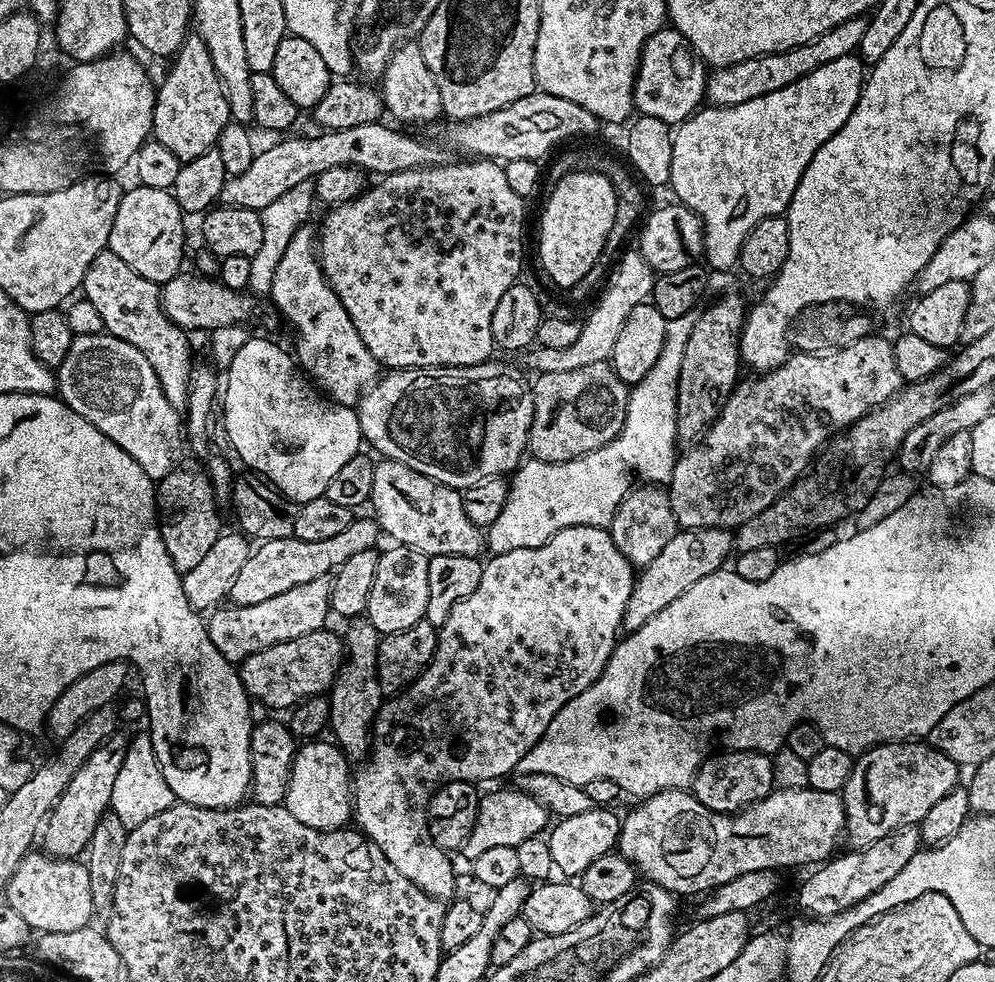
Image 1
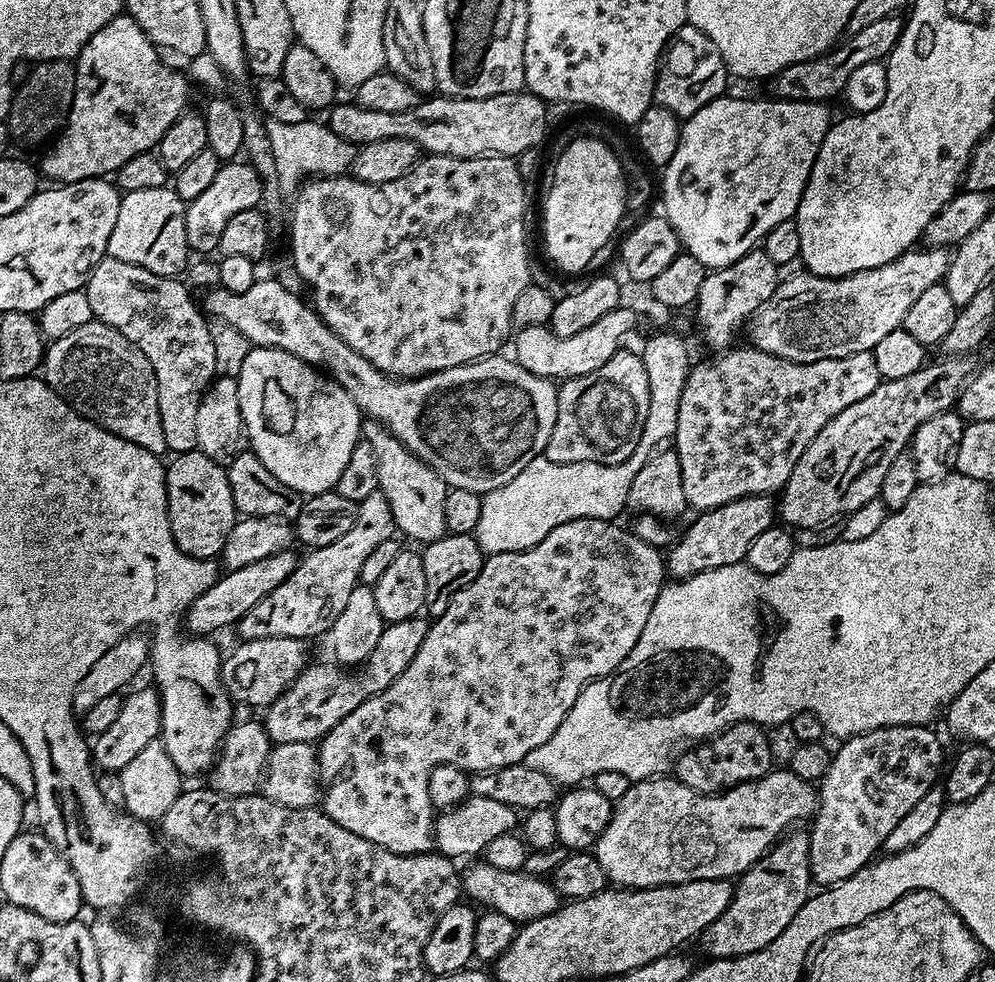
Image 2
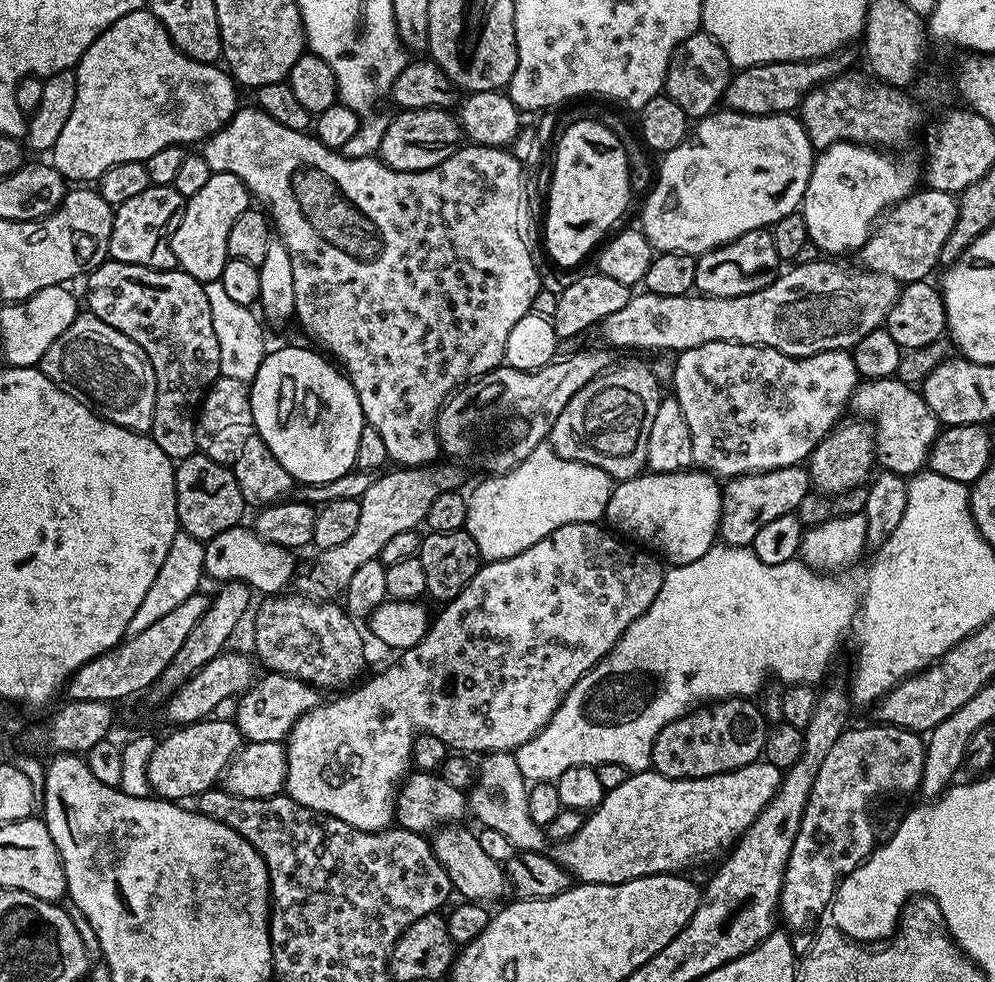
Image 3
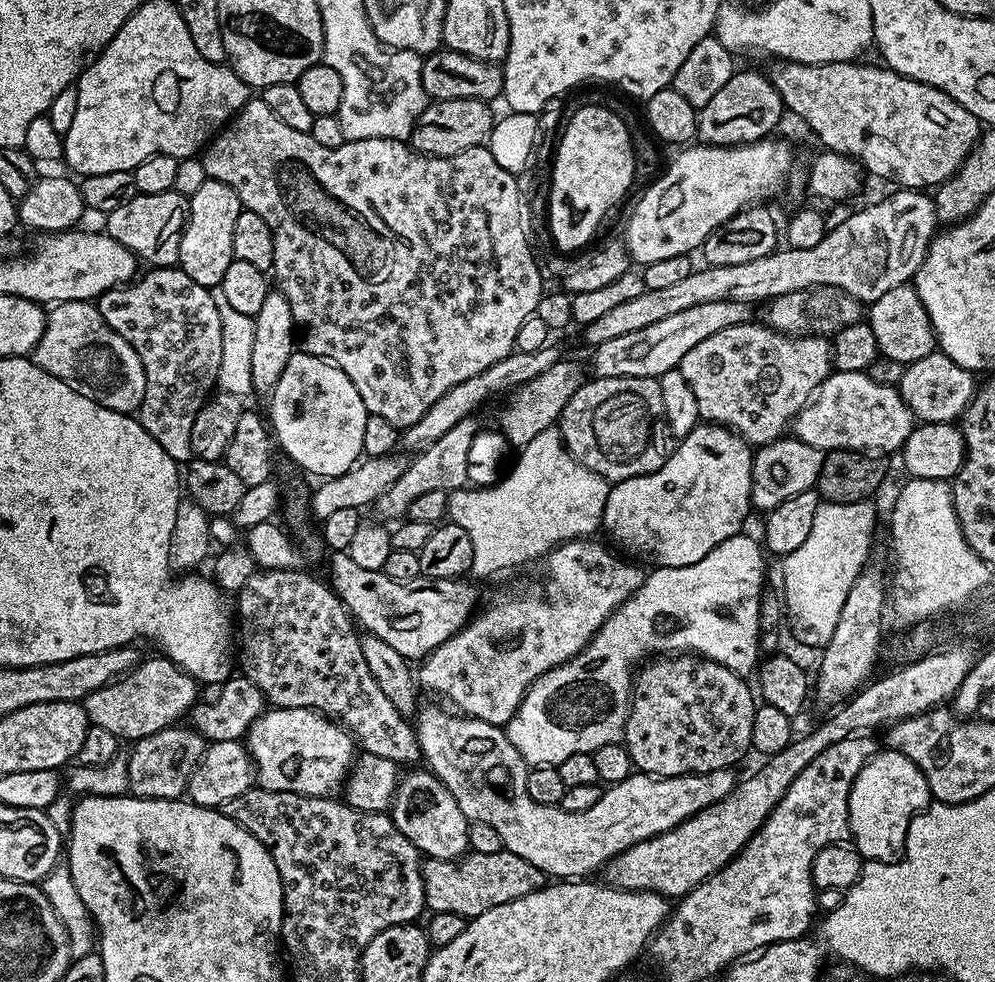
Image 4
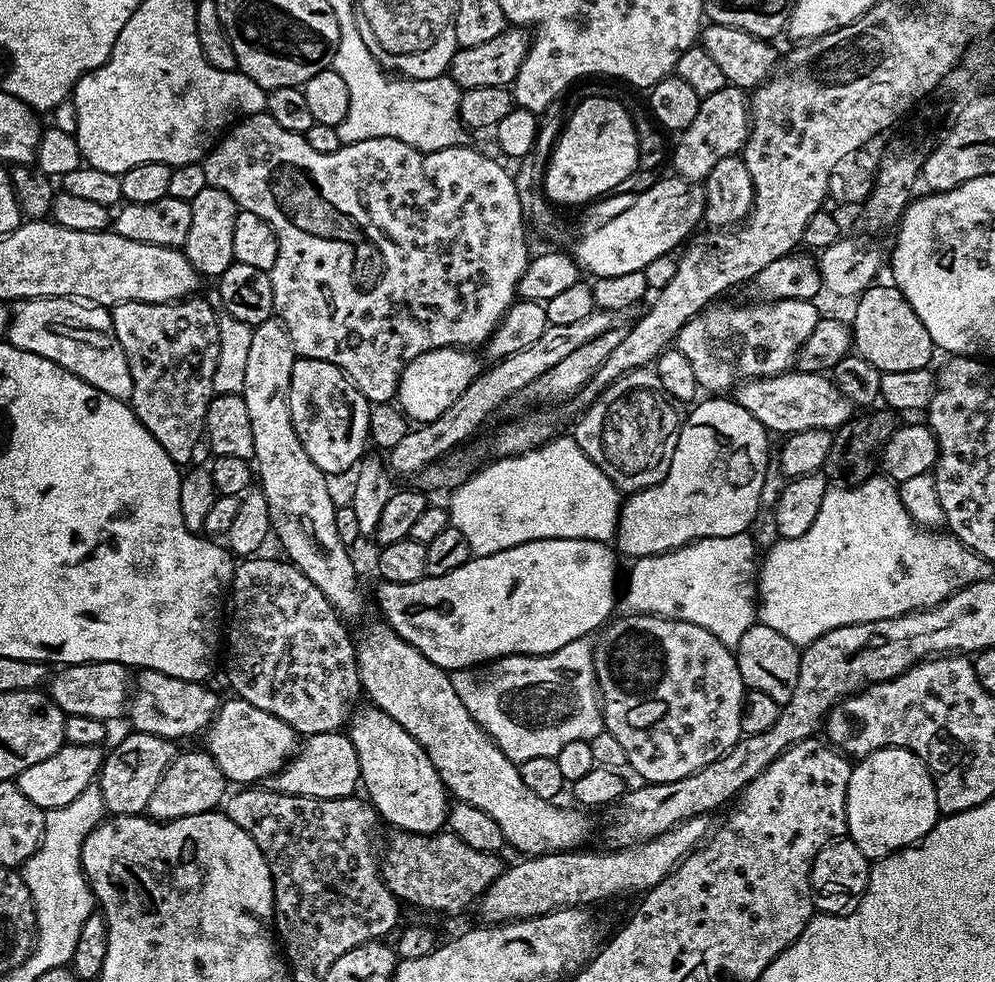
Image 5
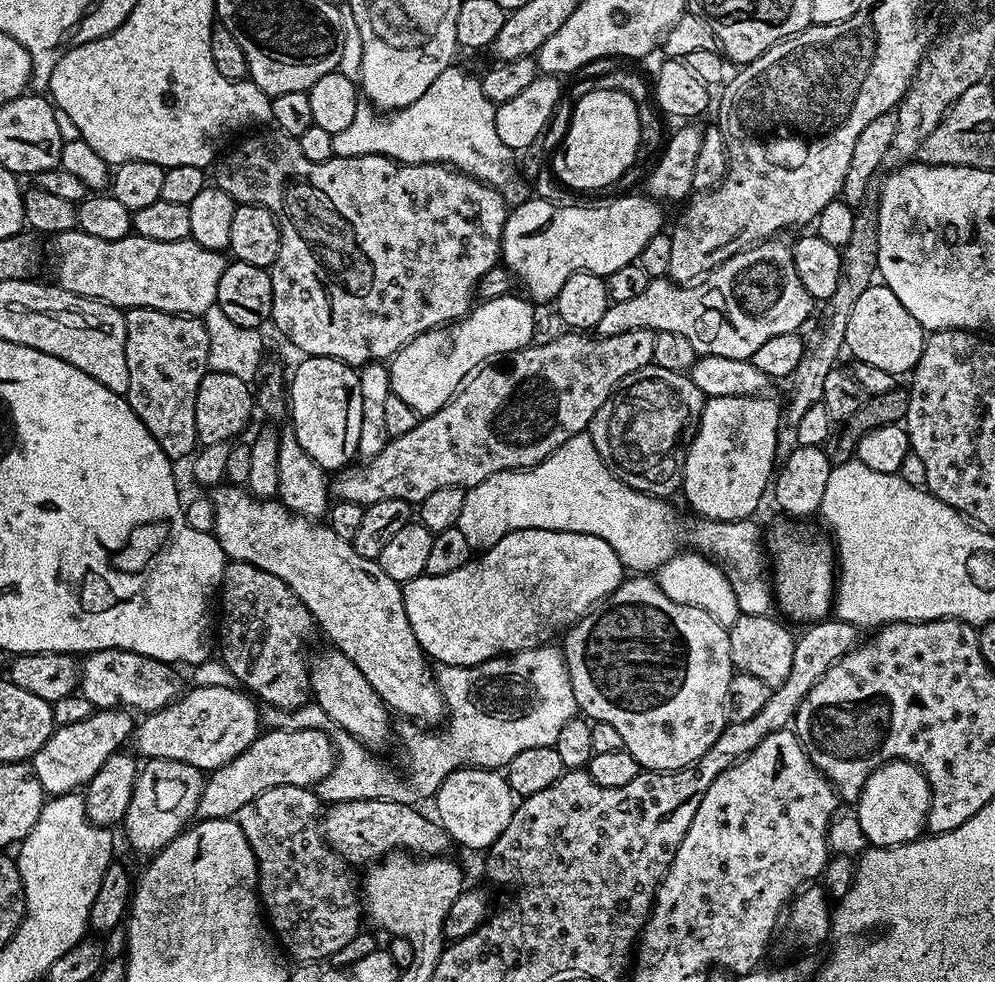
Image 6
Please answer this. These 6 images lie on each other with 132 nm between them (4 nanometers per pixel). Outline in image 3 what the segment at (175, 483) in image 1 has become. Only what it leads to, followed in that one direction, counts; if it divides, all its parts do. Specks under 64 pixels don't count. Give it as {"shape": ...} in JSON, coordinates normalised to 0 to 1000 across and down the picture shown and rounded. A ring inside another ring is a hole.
{"shape":[[[196,463],[180,469],[177,478],[177,527],[187,544],[200,550],[213,550],[223,540],[231,540],[242,533],[247,520],[239,487],[232,476],[215,470],[209,464]]]}

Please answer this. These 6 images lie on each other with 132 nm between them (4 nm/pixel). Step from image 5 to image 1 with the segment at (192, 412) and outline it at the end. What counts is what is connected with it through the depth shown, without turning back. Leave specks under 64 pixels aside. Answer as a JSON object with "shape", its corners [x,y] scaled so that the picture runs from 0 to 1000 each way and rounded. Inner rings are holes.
{"shape":[[[106,255],[94,263],[94,267],[90,267],[84,280],[82,301],[90,308],[90,312],[94,312],[94,316],[98,316],[108,341],[131,348],[135,356],[143,356],[147,369],[155,373],[159,389],[163,389],[167,409],[179,418],[185,418],[189,414],[189,392],[195,374],[193,350],[189,347],[190,339],[165,321],[161,295],[162,290],[151,287],[151,283],[143,283],[143,279],[131,275],[131,271],[127,271],[119,259]]]}

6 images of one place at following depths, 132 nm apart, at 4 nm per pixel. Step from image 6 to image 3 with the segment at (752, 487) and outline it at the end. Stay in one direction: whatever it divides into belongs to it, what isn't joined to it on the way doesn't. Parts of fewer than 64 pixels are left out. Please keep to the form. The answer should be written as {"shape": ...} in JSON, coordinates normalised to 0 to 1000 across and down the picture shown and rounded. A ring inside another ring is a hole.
{"shape":[[[648,480],[616,496],[607,530],[612,539],[662,564],[672,575],[692,574],[706,568],[721,553],[727,510],[725,490],[715,481]]]}

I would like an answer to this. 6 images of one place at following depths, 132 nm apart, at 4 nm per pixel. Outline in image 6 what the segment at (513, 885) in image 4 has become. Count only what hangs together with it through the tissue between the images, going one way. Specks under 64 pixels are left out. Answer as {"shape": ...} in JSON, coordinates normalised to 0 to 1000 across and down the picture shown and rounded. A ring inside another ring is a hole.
{"shape":[[[349,815],[333,820],[324,831],[324,850],[330,859],[343,874],[350,877],[351,881],[373,881],[381,878],[387,872],[401,866],[406,870],[413,870],[419,874],[442,874],[452,863],[450,846],[444,842],[433,830],[425,831],[421,822],[396,817],[395,815]]]}

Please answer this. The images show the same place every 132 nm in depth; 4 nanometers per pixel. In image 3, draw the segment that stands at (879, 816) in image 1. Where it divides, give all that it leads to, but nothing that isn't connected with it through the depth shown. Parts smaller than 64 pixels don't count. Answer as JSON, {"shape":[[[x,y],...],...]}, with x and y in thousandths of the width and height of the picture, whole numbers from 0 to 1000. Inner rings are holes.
{"shape":[[[875,736],[869,741],[856,739],[849,743],[842,756],[834,760],[834,768],[826,772],[822,792],[818,792],[818,804],[814,804],[802,853],[798,853],[798,866],[794,866],[794,878],[790,884],[784,911],[783,932],[787,940],[789,937],[793,941],[791,944],[797,950],[815,950],[825,940],[824,932],[833,928],[836,914],[840,910],[840,901],[846,893],[853,892],[861,882],[867,880],[881,863],[882,854],[880,855],[880,847],[876,844],[876,827],[872,822],[883,811],[892,811],[895,807],[920,808],[924,803],[931,761],[926,746],[916,745],[901,738]]]}

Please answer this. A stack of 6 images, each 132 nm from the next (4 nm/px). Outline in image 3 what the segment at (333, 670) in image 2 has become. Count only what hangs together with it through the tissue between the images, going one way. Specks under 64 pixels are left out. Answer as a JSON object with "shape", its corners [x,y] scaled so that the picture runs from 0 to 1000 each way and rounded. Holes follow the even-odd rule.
{"shape":[[[269,684],[262,687],[240,710],[235,736],[246,755],[282,756],[293,744],[295,735],[299,735],[304,727],[319,721],[323,715],[323,706],[314,698],[305,697],[299,690],[285,688],[282,684]]]}

